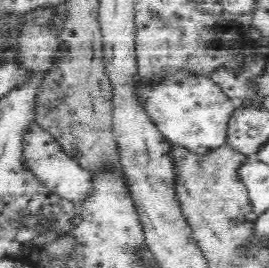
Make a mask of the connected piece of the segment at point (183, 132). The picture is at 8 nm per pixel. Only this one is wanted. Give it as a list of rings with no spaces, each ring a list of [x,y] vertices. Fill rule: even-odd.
[[[173,68],[146,78],[133,74],[133,95],[142,104],[151,122],[173,145],[197,154],[207,154],[226,144],[230,118],[241,107],[240,98],[231,98],[209,75]]]

